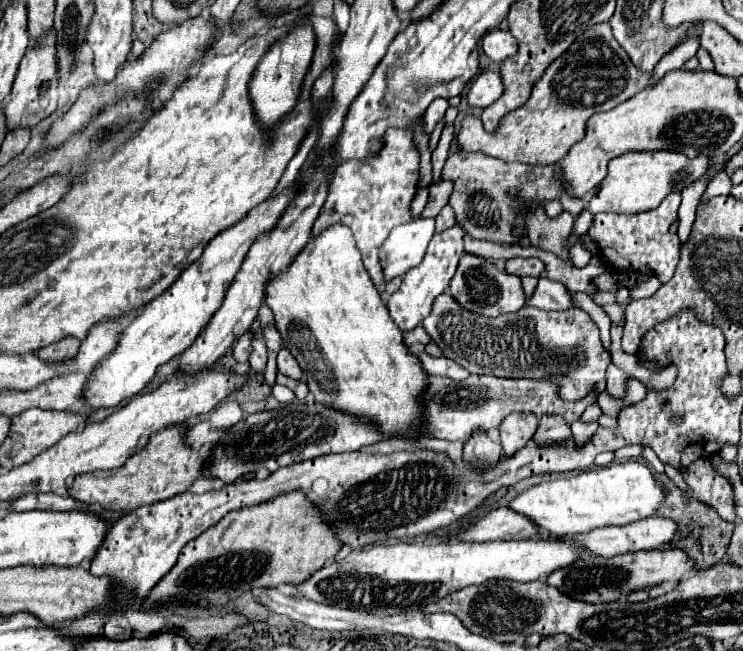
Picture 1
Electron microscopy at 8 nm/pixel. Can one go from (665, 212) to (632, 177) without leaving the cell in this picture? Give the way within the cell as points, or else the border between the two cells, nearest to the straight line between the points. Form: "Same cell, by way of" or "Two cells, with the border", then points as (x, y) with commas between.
Two cells, with the border (594, 215), (603, 212), (617, 214), (648, 212), (657, 208), (669, 194), (681, 193)

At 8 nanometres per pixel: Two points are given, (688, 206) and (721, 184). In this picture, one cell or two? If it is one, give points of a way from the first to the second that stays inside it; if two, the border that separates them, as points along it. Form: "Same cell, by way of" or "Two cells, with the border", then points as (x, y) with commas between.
Two cells, with the border (701, 201), (701, 198), (705, 193), (707, 186), (709, 186), (711, 180), (717, 174)

